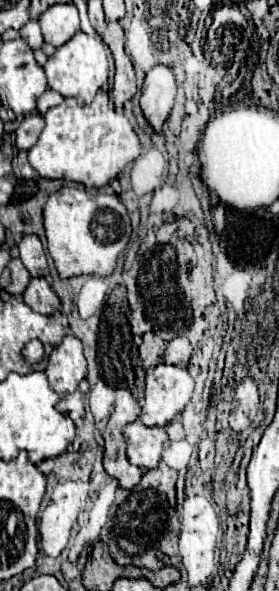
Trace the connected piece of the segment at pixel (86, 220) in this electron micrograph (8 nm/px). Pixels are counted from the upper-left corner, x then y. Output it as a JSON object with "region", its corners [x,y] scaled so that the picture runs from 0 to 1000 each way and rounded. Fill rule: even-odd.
{"region":[[[229,315],[172,335],[158,349],[158,386],[172,426],[215,470],[287,464],[401,464],[416,437],[459,416],[473,396],[459,359],[423,332],[308,321],[301,315]]]}

